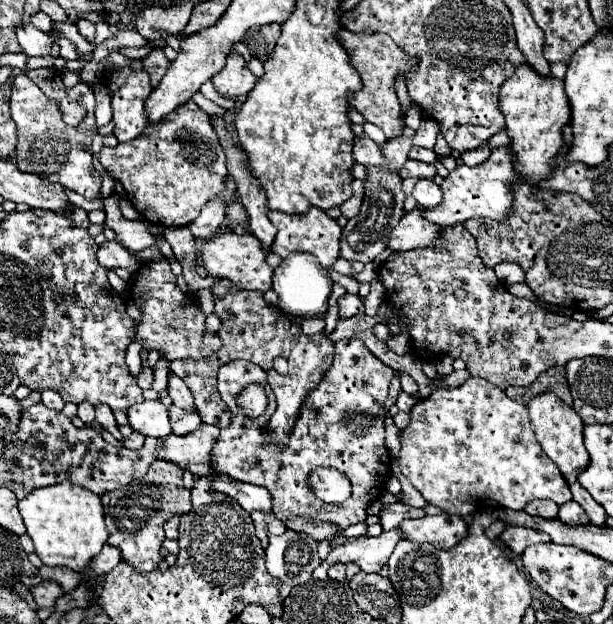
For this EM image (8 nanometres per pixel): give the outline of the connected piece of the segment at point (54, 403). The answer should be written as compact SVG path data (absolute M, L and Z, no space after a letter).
M46 390L46 392L42 392L42 402L44 402L46 408L58 410L58 412L64 408L64 400L62 400L60 394L54 392L54 390Z

